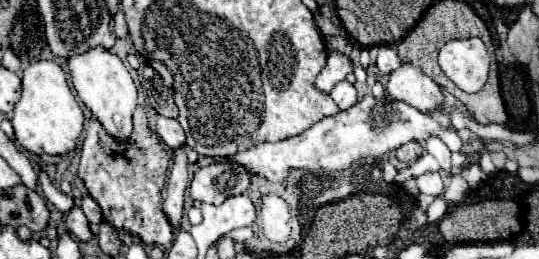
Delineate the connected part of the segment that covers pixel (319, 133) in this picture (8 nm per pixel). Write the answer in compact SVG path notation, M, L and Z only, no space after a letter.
M364 95L354 107L340 111L332 117L324 117L308 131L292 139L284 139L278 143L260 143L232 157L222 157L222 161L242 165L250 175L262 175L268 181L284 181L292 169L342 171L352 165L360 165L368 157L378 159L408 141L422 141L432 135L440 137L450 151L462 149L458 133L454 129L444 129L432 115L424 115L402 101L388 101L388 97L376 99L372 95Z

